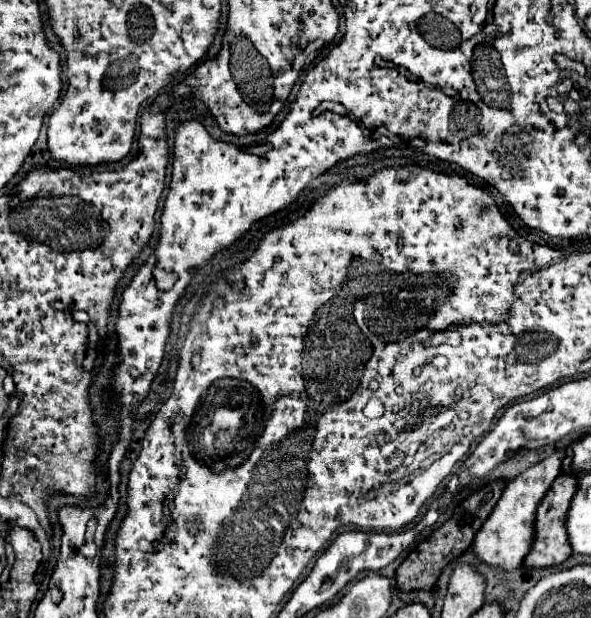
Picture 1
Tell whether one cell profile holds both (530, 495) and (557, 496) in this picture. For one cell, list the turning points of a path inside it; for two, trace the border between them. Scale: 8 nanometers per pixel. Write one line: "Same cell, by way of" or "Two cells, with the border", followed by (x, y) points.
Two cells, with the border (524, 565), (525, 558), (534, 544), (534, 525), (538, 507), (543, 501), (545, 494), (551, 489), (551, 484), (553, 484), (555, 478), (562, 473)

